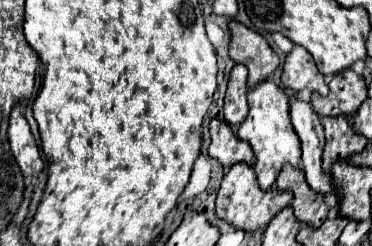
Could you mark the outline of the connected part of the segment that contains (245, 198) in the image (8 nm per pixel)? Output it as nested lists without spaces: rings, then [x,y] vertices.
[[[240,162],[240,164],[234,164],[222,178],[222,184],[220,184],[220,190],[218,190],[218,198],[216,198],[216,216],[220,220],[226,220],[228,224],[234,224],[236,228],[240,230],[258,230],[262,226],[268,226],[268,222],[282,210],[290,204],[292,200],[292,192],[290,190],[278,190],[276,186],[272,186],[270,190],[260,190],[258,186],[258,180],[256,180],[256,174],[254,174],[254,168]]]

